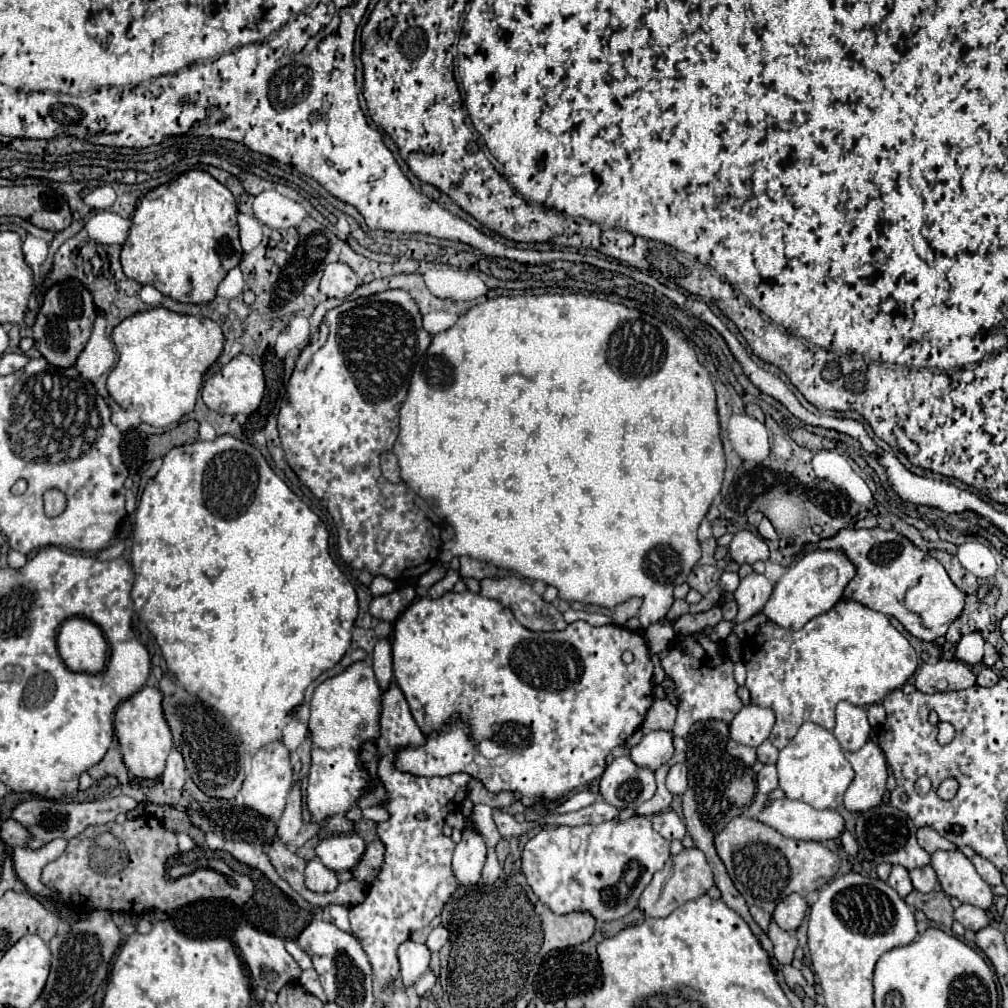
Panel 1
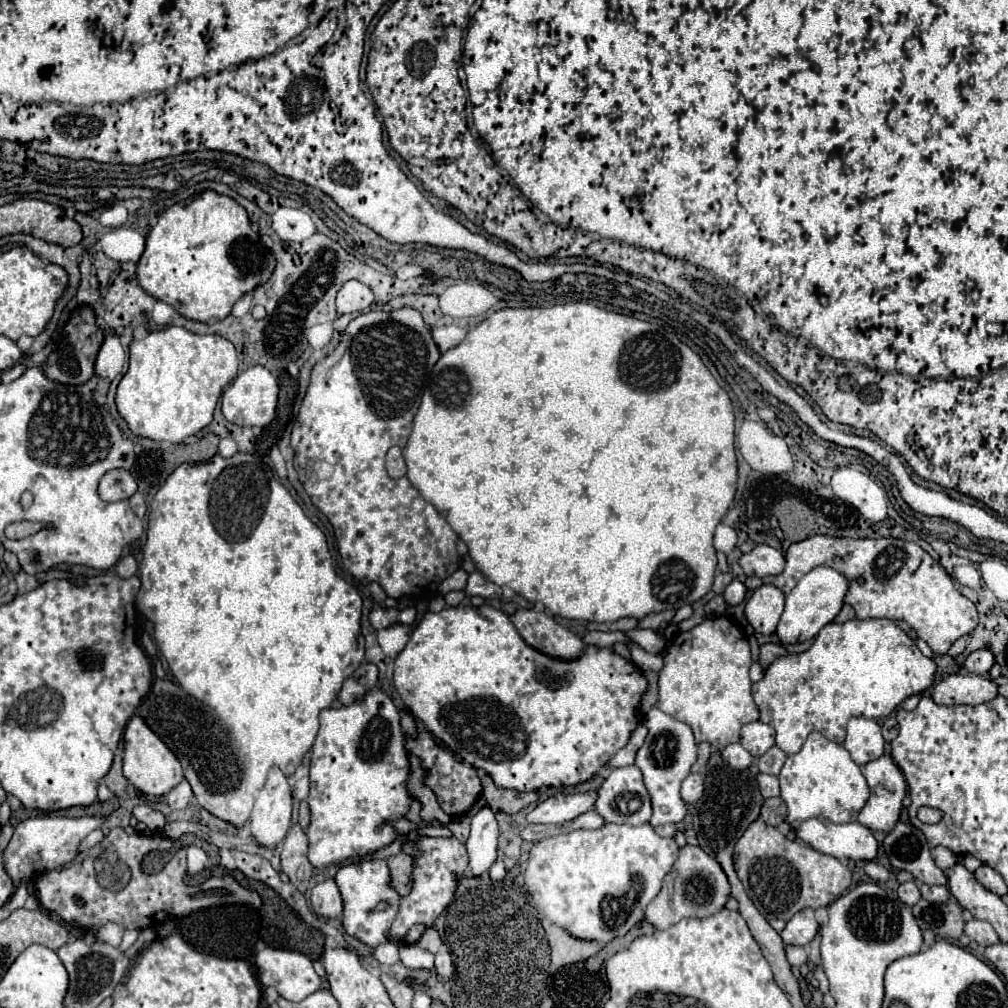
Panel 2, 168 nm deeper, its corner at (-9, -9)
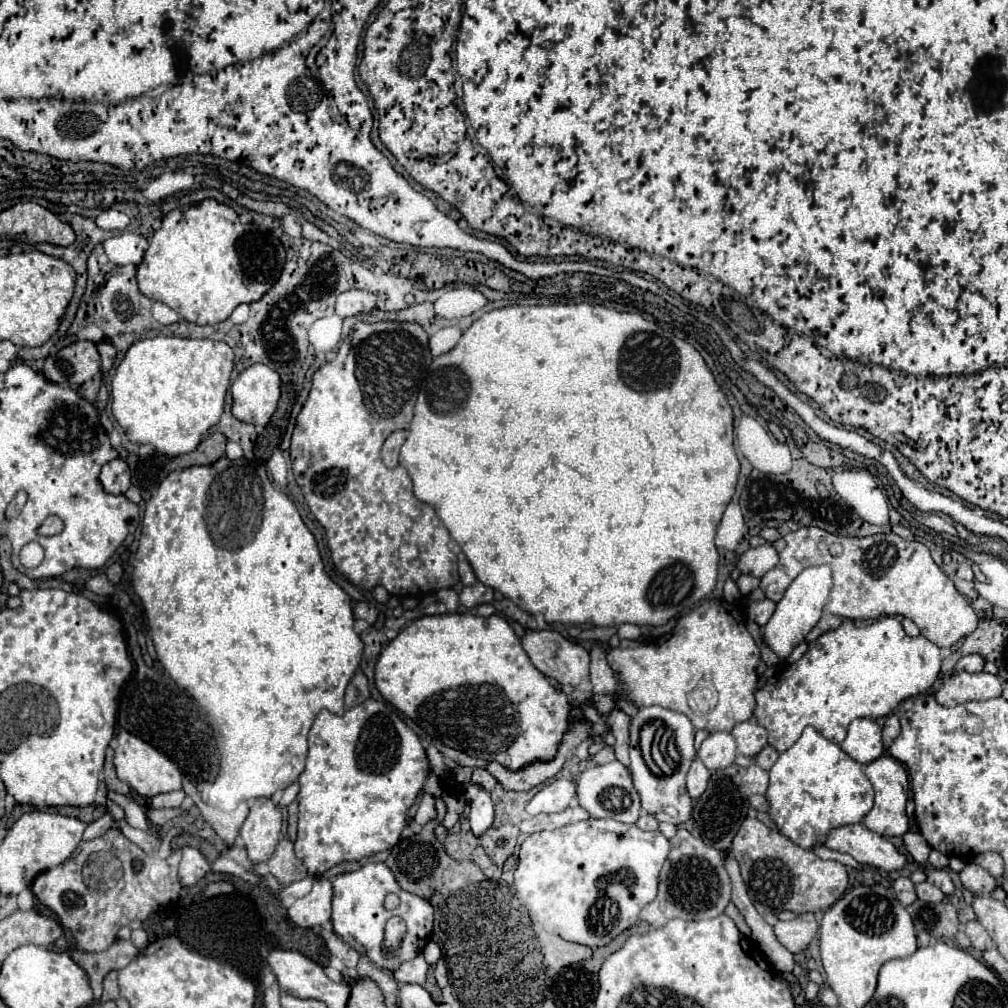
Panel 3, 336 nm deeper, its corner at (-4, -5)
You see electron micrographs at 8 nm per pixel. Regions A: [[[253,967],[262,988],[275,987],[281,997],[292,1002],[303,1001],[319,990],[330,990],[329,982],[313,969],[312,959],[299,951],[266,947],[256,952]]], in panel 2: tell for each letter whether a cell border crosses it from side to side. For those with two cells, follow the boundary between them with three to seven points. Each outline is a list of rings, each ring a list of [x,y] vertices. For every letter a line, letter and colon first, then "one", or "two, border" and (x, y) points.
A: one

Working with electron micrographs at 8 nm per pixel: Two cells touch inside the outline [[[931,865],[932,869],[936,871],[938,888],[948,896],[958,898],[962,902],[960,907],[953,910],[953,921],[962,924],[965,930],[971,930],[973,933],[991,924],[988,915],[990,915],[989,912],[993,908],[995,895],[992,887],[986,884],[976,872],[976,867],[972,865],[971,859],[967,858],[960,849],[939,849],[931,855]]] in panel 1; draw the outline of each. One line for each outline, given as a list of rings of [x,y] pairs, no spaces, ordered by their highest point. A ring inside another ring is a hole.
[[[960,849],[935,850],[931,855],[931,865],[936,871],[938,888],[948,896],[987,912],[992,910],[995,898],[992,887],[980,878],[971,859]]]
[[[962,903],[960,907],[953,910],[953,921],[957,921],[964,926],[965,930],[971,930],[974,933],[991,924],[988,915],[990,915],[989,912],[979,906]]]

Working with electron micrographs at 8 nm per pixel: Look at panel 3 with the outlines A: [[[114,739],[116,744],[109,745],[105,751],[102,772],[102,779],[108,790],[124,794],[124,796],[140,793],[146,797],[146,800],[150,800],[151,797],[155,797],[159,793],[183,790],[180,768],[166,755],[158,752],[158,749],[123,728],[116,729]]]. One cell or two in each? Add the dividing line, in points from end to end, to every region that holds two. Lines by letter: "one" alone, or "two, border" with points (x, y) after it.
A: two, border (114, 745), (112, 764), (116, 775), (132, 792)

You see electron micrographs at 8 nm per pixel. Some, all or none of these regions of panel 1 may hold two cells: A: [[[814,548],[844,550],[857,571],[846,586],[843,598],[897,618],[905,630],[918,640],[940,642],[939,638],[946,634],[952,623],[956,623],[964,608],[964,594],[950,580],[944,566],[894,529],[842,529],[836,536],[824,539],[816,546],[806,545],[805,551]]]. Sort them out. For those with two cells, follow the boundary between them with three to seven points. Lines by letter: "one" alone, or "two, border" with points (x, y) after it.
A: one

